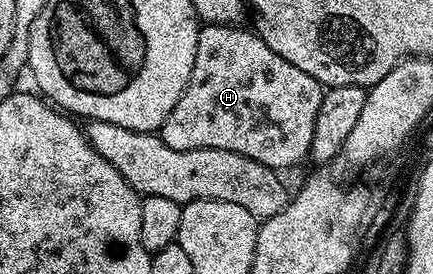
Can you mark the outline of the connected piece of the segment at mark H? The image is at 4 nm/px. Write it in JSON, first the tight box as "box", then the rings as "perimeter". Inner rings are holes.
{"box":[159,25,323,172],"perimeter":[[[202,25],[197,32],[197,47],[195,48],[195,68],[191,68],[191,80],[187,80],[187,88],[183,92],[183,96],[179,96],[179,104],[175,104],[175,108],[171,108],[171,116],[167,116],[167,120],[161,126],[159,136],[163,140],[163,144],[167,144],[167,148],[175,148],[176,150],[194,150],[195,148],[219,148],[227,152],[239,152],[239,156],[247,156],[251,160],[259,160],[259,164],[269,166],[278,172],[285,172],[288,166],[297,166],[304,158],[310,157],[309,149],[311,148],[311,140],[315,132],[315,124],[319,116],[319,108],[321,107],[321,96],[323,87],[311,76],[307,76],[307,72],[302,72],[300,68],[295,68],[295,64],[291,64],[287,60],[283,60],[283,56],[279,56],[279,52],[271,52],[271,48],[267,48],[267,44],[252,29],[241,30],[240,25],[235,26],[210,26]]]}

